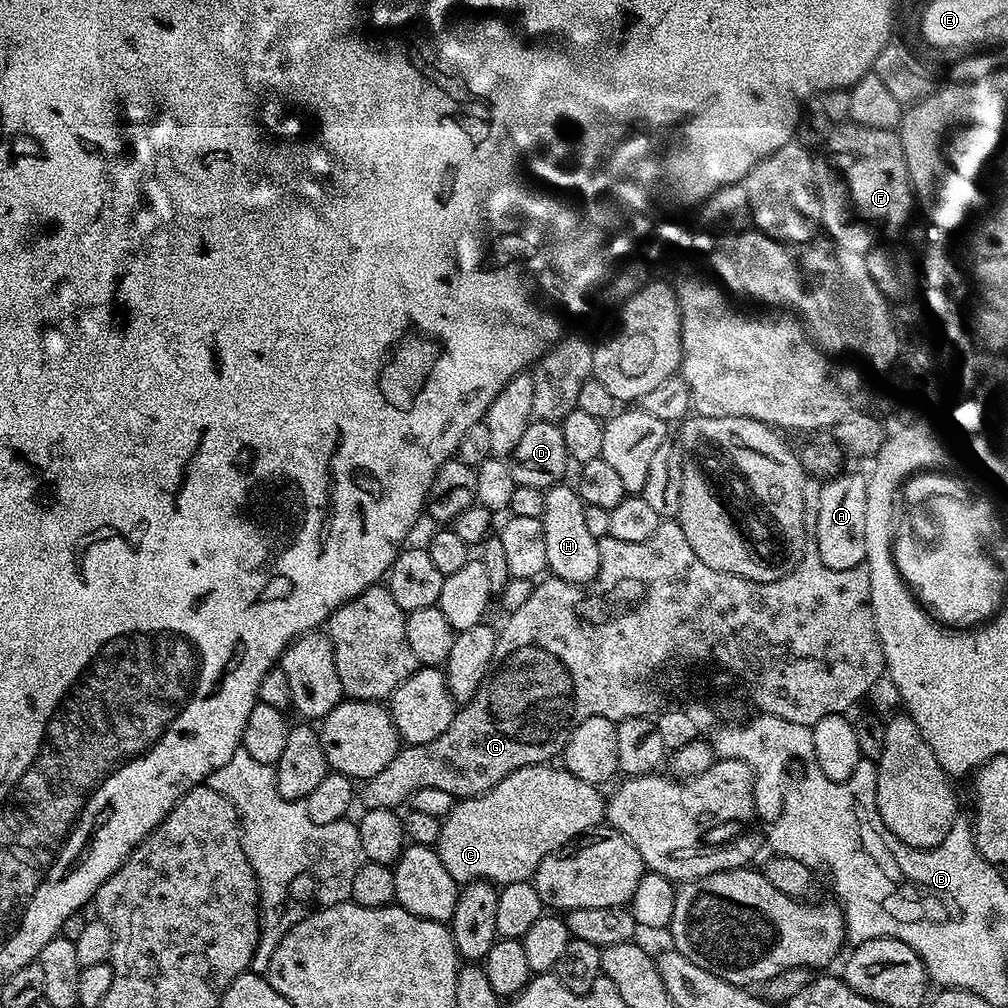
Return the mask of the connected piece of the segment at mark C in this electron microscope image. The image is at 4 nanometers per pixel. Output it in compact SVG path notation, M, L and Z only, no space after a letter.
M551 763L546 764L531 764L525 768L514 770L514 774L510 774L506 778L502 778L502 782L498 782L498 786L494 786L488 792L482 793L480 796L470 796L460 798L455 801L455 804L442 820L440 826L440 837L434 845L438 858L442 858L442 866L446 866L450 878L454 878L457 884L463 886L469 884L472 880L486 880L489 884L503 886L510 882L522 882L523 880L532 880L536 875L538 866L542 862L542 858L546 858L546 854L554 854L562 846L566 846L578 836L583 836L585 832L593 831L601 827L602 821L606 816L606 800L602 795L601 789L590 782L582 782L582 778L574 778L574 774L570 774L567 768L557 766L552 768Z

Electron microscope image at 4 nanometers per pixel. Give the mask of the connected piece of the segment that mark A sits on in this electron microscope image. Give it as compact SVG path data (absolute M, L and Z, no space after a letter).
M845 471L836 474L832 480L821 483L818 494L818 526L816 541L818 554L830 570L850 570L859 568L868 559L866 554L866 498L868 497L868 482L856 472Z

